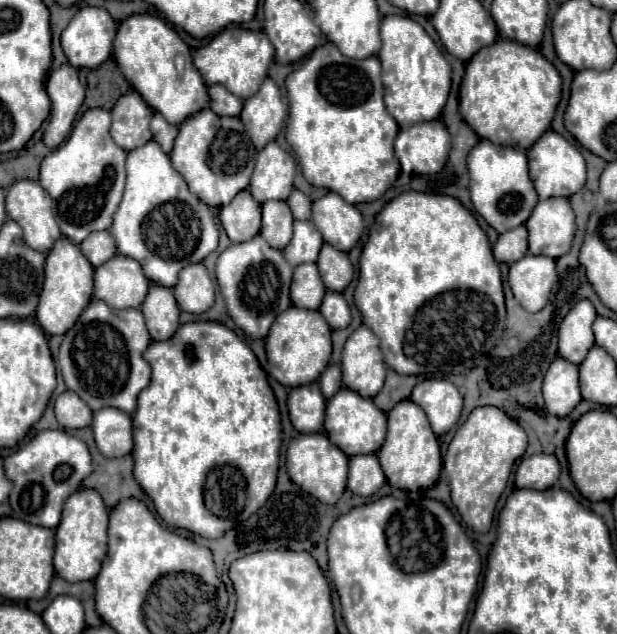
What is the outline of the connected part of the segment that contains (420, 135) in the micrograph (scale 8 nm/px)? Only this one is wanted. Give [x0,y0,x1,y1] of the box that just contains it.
[394,120,450,176]

